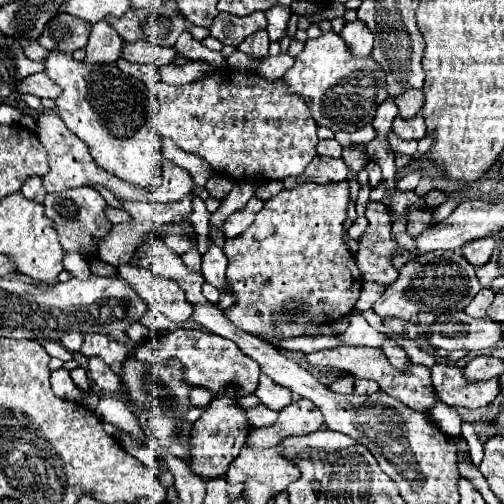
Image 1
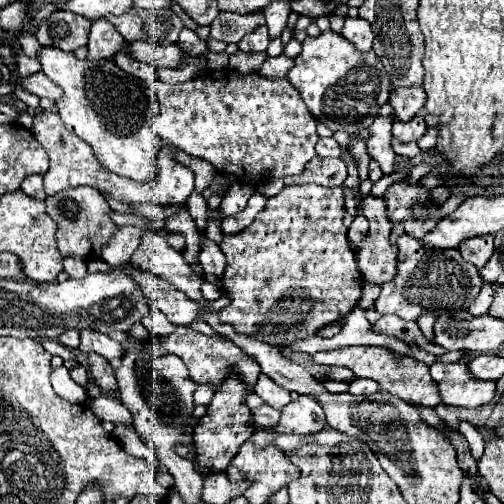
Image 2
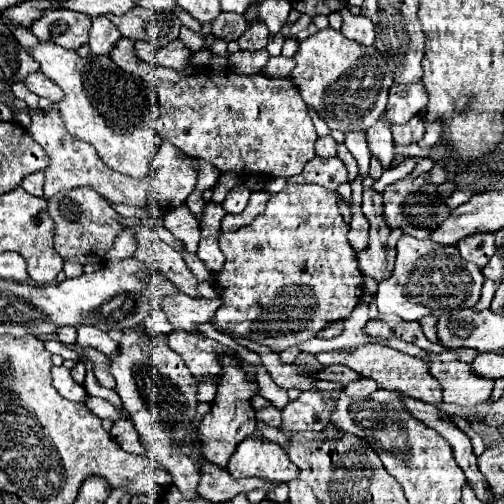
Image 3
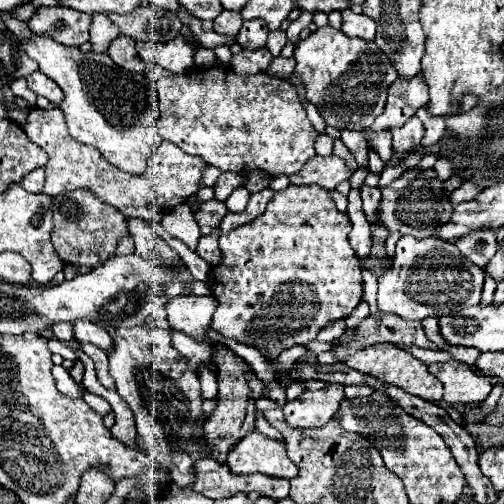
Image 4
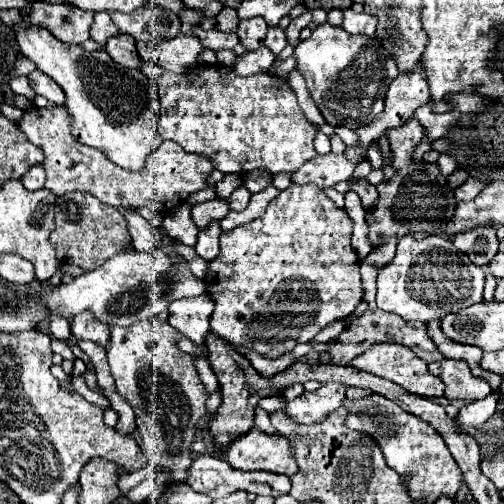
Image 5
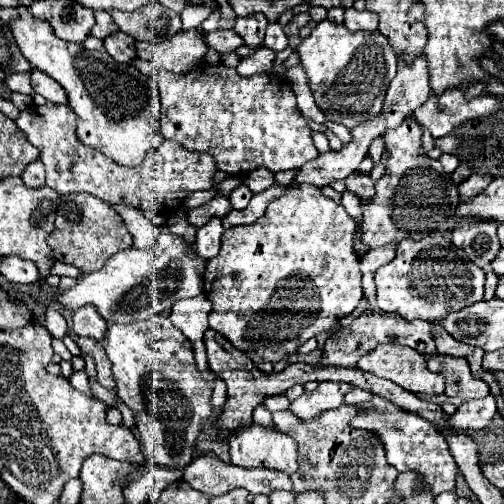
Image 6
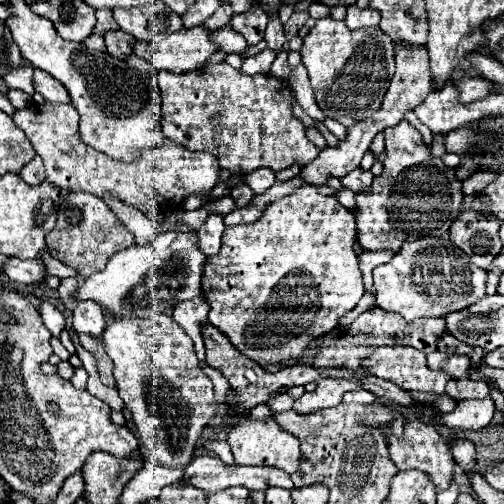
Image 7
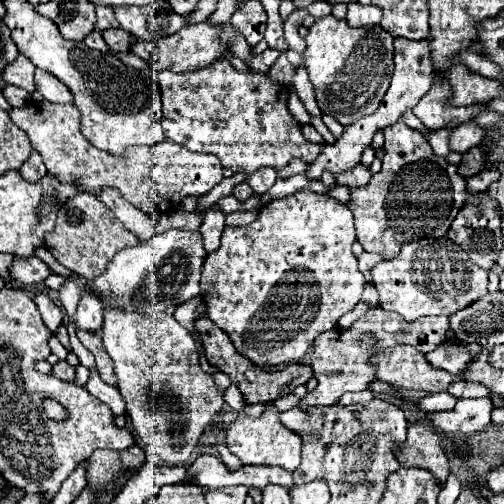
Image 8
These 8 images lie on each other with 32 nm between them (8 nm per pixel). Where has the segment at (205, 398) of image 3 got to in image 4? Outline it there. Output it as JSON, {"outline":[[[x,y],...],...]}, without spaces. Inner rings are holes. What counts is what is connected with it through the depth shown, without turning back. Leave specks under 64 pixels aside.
{"outline":[[[200,372],[200,384],[202,384],[202,398],[214,398],[218,392],[218,382],[212,372]]]}

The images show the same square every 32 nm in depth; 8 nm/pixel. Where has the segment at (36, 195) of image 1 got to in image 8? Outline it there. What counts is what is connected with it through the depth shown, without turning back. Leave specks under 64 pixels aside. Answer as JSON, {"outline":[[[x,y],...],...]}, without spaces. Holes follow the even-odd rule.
{"outline":[[[32,150],[32,156],[28,156],[28,160],[22,164],[20,174],[28,182],[36,182],[44,176],[44,172],[46,172],[46,168],[44,168],[44,162],[40,160],[40,154],[36,150]]]}

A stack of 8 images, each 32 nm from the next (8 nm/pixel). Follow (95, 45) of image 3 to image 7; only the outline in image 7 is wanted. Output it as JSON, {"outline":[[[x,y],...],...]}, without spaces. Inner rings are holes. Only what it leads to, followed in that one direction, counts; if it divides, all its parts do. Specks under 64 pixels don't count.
{"outline":[[[98,8],[98,10],[96,10],[96,18],[98,18],[98,22],[96,22],[96,26],[94,26],[94,32],[100,34],[100,36],[102,36],[106,30],[116,30],[116,28],[118,28],[116,20],[112,18],[112,10],[110,10],[110,8],[106,8],[106,10],[104,10],[104,8],[102,8],[102,10]]]}

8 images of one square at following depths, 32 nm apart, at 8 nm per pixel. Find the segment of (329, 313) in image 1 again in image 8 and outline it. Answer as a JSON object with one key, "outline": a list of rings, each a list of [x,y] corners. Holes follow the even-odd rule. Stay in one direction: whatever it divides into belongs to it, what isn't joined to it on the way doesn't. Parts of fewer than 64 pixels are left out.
{"outline":[[[304,190],[304,192],[296,192],[288,198],[280,198],[280,200],[272,200],[268,204],[264,204],[258,212],[258,218],[248,226],[224,226],[224,232],[222,232],[222,238],[220,238],[220,248],[216,252],[210,252],[204,260],[202,280],[200,280],[200,294],[202,294],[202,300],[208,304],[208,318],[230,336],[234,348],[242,356],[246,356],[248,360],[252,360],[260,368],[288,366],[292,362],[302,362],[310,344],[312,344],[312,340],[320,332],[332,330],[336,326],[338,318],[358,304],[362,288],[364,288],[364,276],[360,274],[356,256],[352,254],[352,244],[356,242],[356,232],[354,232],[354,220],[352,218],[354,216],[352,216],[352,212],[346,204],[342,204],[342,202],[338,202],[338,200],[334,200],[326,194],[316,194],[316,192]]]}

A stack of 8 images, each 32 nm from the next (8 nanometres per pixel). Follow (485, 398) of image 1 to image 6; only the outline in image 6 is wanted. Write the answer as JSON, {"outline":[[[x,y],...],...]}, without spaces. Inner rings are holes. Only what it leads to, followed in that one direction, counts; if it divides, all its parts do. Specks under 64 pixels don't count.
{"outline":[[[446,354],[428,356],[428,368],[434,372],[442,372],[446,378],[446,396],[470,400],[484,398],[490,394],[490,388],[484,380],[474,380],[470,374],[470,366],[466,358],[454,358]]]}

